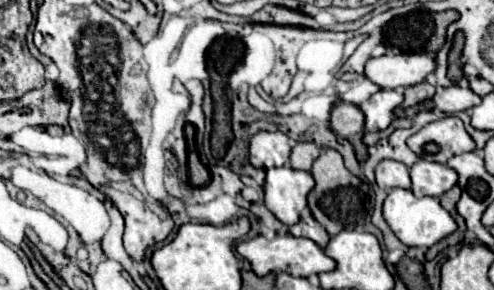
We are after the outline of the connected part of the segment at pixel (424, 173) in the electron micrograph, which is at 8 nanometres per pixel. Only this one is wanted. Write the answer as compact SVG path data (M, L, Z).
M418 160L410 168L410 178L416 196L440 196L456 184L458 174L446 164Z

